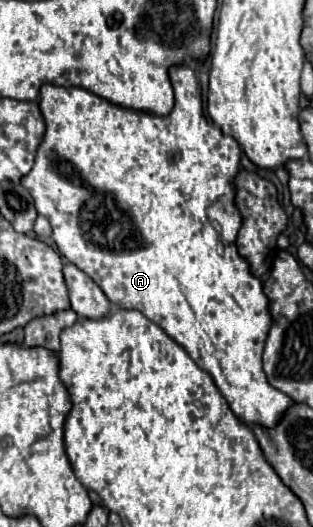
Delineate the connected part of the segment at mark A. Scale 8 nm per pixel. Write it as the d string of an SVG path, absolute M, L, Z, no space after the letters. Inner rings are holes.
M178 64L178 66L168 68L168 76L170 76L174 96L176 96L176 104L168 116L150 116L150 112L138 112L138 110L116 106L116 104L112 104L112 102L108 102L108 100L104 100L84 88L74 88L74 86L62 88L62 86L54 86L54 84L42 84L38 106L40 106L40 114L46 124L46 132L44 132L44 138L42 138L38 150L36 150L34 168L26 176L22 176L20 184L32 194L38 214L48 218L48 222L52 224L52 230L54 230L52 240L58 246L58 252L62 256L66 256L72 264L76 264L82 272L86 272L106 292L106 298L112 304L140 310L148 320L156 322L174 342L178 342L188 352L188 356L198 364L198 368L202 368L204 372L208 372L212 376L216 388L220 390L220 394L228 402L230 410L234 412L234 416L242 424L246 424L246 426L258 424L262 428L274 428L274 426L278 426L284 412L294 402L290 396L286 396L284 392L270 386L266 380L266 374L262 370L264 342L268 338L268 330L272 324L272 316L270 316L270 308L268 308L270 300L264 294L262 282L250 272L250 262L246 258L242 258L236 248L236 234L242 226L242 216L234 204L234 198L236 198L234 178L240 170L242 150L234 138L224 136L212 122L206 120L204 110L200 106L202 104L200 82L198 82L194 70L188 64Z

